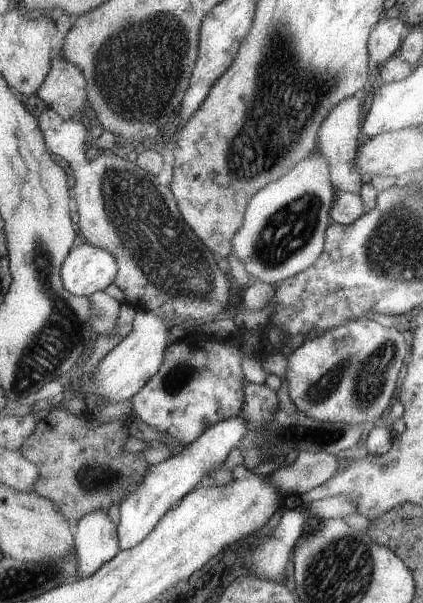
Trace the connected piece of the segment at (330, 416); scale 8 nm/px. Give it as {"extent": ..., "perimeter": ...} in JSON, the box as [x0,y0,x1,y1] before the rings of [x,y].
{"extent":[284,319,407,426],"perimeter":[[[355,319],[345,325],[338,325],[323,331],[322,335],[305,340],[292,351],[284,351],[286,367],[284,377],[287,381],[289,399],[305,417],[320,422],[341,422],[361,426],[363,421],[371,421],[383,413],[389,397],[395,395],[395,381],[403,365],[407,345],[395,326],[385,328],[369,319]]]}

